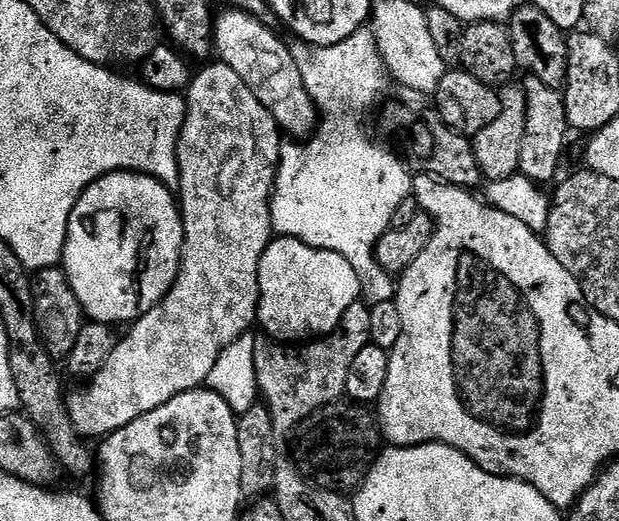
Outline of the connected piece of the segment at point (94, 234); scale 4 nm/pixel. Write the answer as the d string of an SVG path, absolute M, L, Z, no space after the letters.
M115 171L109 175L101 175L98 181L94 181L86 188L82 197L78 197L68 218L62 270L65 277L68 278L68 284L74 297L78 297L80 307L89 320L109 325L116 325L116 323L131 325L168 296L168 290L174 285L176 274L180 271L180 250L184 247L184 220L180 217L177 200L173 194L171 197L167 191L169 191L167 188L164 188L157 180L150 178L149 175L137 175L135 171Z

